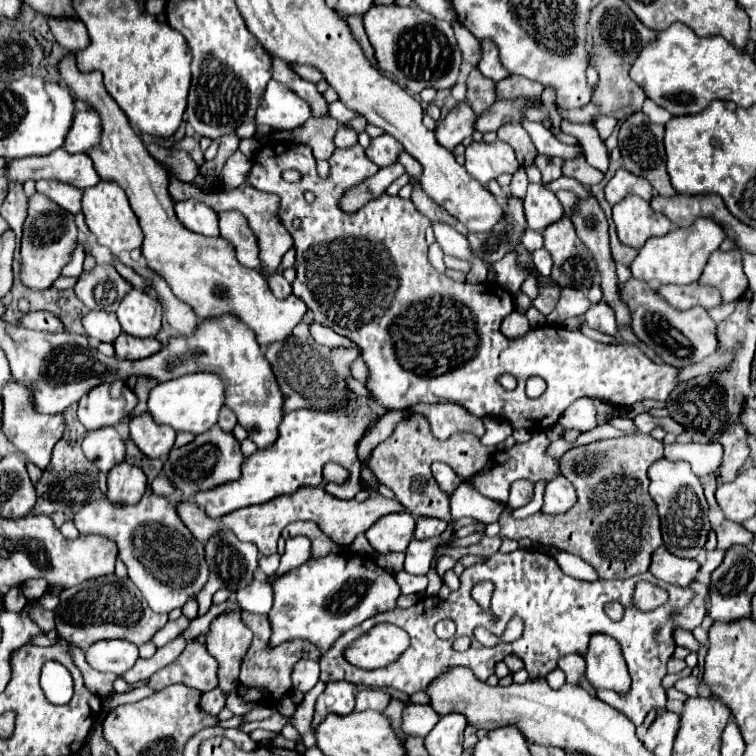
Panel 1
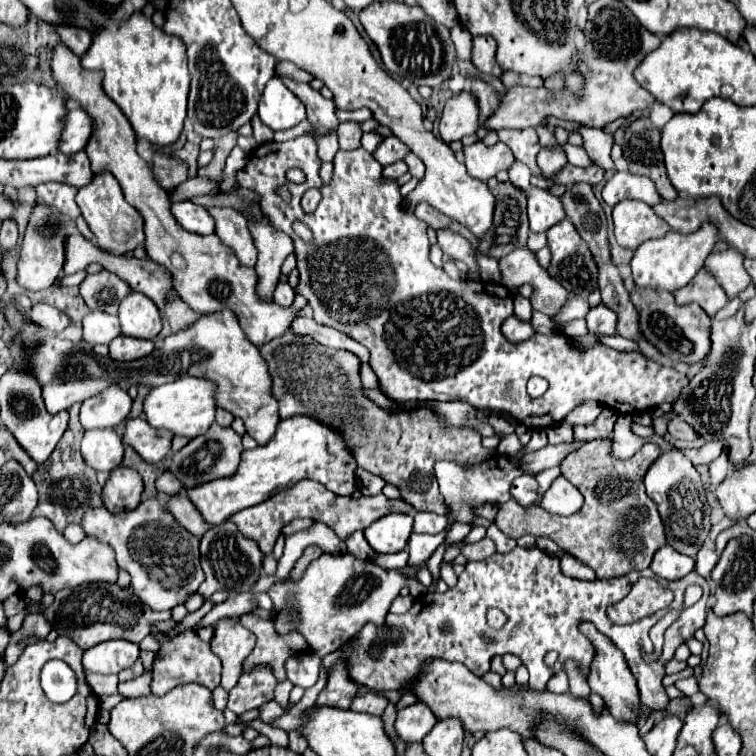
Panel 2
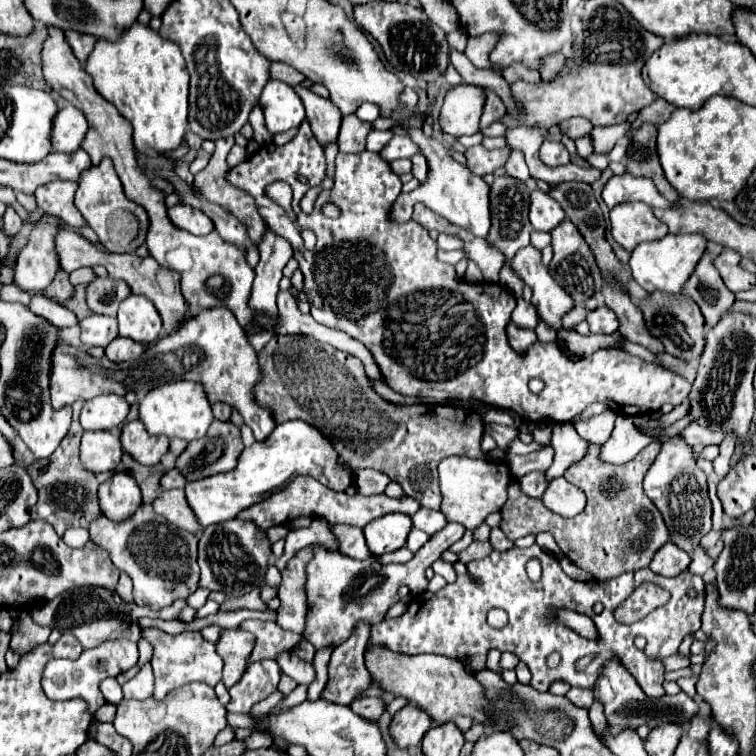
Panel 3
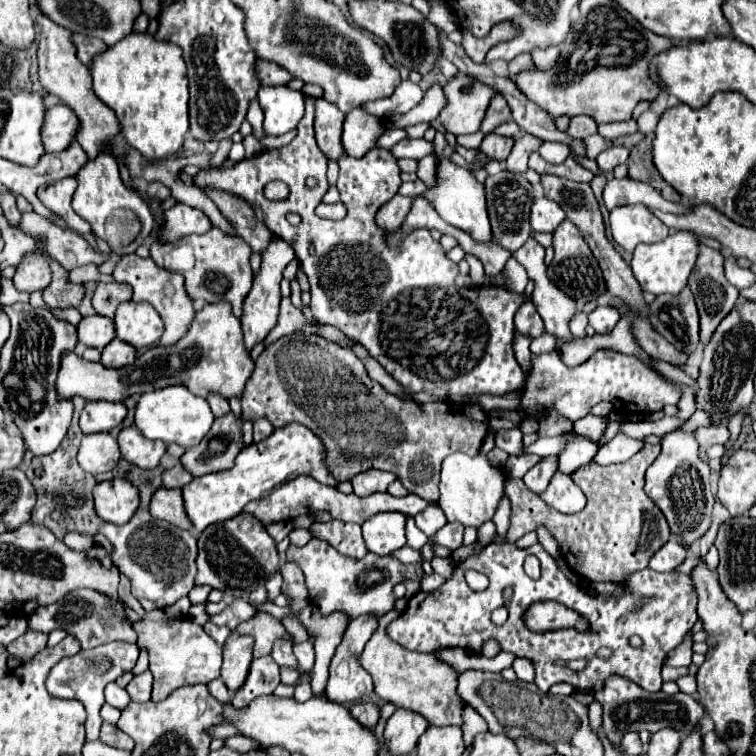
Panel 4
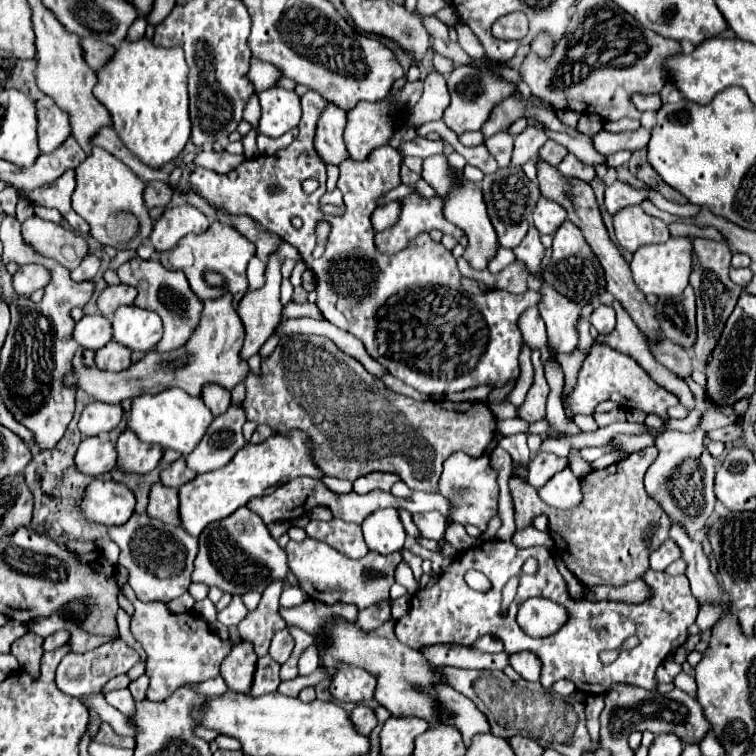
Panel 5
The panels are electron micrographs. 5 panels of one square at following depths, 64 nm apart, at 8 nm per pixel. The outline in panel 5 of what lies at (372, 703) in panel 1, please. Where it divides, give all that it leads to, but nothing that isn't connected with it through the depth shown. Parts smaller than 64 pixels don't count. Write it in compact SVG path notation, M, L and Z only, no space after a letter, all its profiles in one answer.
M356 706L356 708L352 710L352 714L350 714L350 720L352 720L354 728L356 728L360 734L364 734L364 736L368 736L368 734L372 732L372 728L376 726L376 716L374 716L374 712L372 712L370 708L366 708L366 706Z

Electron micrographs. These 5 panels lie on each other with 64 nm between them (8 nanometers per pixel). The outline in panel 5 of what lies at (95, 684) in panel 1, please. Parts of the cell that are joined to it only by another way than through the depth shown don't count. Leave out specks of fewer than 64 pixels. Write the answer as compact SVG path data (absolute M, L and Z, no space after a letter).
M128 688L108 692L108 694L106 694L106 700L108 700L108 704L112 704L114 708L118 708L118 710L120 710L124 716L128 716L128 718L136 714L136 704L134 704L134 698L132 698L132 694L130 694Z

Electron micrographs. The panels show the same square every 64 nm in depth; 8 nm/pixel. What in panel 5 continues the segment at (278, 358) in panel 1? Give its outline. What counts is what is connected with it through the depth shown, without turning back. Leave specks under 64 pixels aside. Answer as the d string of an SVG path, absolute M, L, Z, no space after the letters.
M314 336L314 338L308 338L310 344L314 346L292 346L294 342L280 342L276 346L276 350L272 352L272 356L268 360L262 362L262 376L260 378L254 378L252 374L248 374L246 378L246 398L244 398L244 408L246 408L246 418L256 422L256 424L268 424L276 434L290 434L292 430L302 430L306 432L306 436L310 438L310 448L312 448L312 460L318 468L322 468L324 474L328 476L338 476L338 478L346 478L346 480L356 480L368 472L374 472L374 470L382 470L382 472L394 472L402 478L402 482L406 482L412 490L422 490L422 492L436 492L438 490L438 478L440 478L440 472L442 472L442 462L462 450L466 452L468 456L480 457L488 448L488 444L492 442L492 438L496 436L496 416L492 414L492 410L488 408L488 404L484 402L450 402L450 400L440 400L440 402L434 402L434 400L414 400L410 396L404 396L404 394L398 394L398 392L392 392L390 388L384 388L384 384L380 380L376 380L372 374L368 374L364 370L364 366L350 358L348 354L344 354L330 338L324 338L324 336Z

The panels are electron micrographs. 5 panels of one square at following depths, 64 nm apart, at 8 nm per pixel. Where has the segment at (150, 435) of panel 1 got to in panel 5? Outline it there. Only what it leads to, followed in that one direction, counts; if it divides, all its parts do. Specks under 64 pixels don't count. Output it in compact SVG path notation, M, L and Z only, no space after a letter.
M122 432L116 442L118 452L118 468L124 474L148 474L152 472L160 458L162 448L156 448L156 444L144 444L136 440L134 432Z

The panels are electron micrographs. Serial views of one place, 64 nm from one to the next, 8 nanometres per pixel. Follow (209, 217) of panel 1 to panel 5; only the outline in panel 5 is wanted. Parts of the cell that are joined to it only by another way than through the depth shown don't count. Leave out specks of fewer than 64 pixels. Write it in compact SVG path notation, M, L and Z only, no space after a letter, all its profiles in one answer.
M176 206L168 208L160 220L154 224L154 230L150 232L150 242L156 250L156 254L162 254L178 244L178 240L190 232L202 234L208 230L210 220L194 206Z

